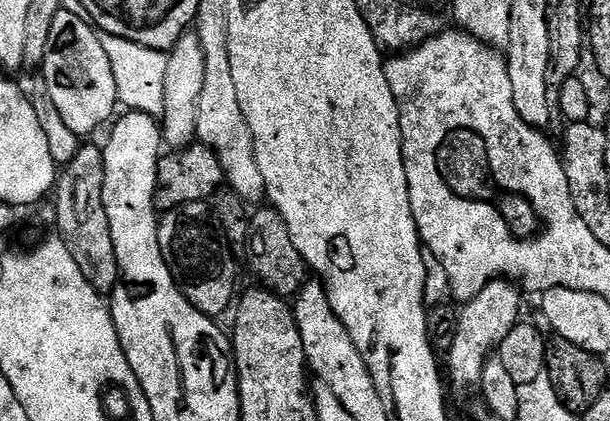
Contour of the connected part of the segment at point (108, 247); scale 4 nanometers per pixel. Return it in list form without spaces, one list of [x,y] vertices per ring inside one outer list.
[[[80,145],[77,156],[73,156],[71,163],[62,167],[58,175],[57,185],[53,190],[53,205],[57,236],[65,244],[65,248],[69,248],[69,256],[77,260],[77,268],[81,268],[85,280],[93,284],[96,292],[107,296],[119,285],[120,280],[117,252],[113,252],[113,232],[109,232],[109,216],[105,216],[104,184],[102,149],[98,145]]]

